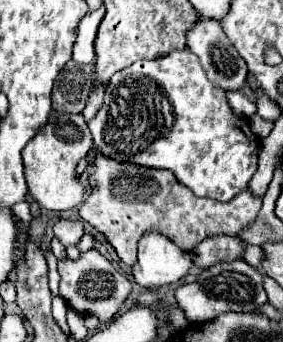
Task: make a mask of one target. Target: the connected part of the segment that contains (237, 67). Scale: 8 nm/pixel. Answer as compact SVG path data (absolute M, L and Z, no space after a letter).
M197 18L193 28L187 32L187 46L189 50L201 60L201 66L205 68L211 82L223 90L243 90L245 88L245 76L247 76L247 64L237 54L237 50L231 46L227 34L223 34L223 28L219 20L207 20Z

